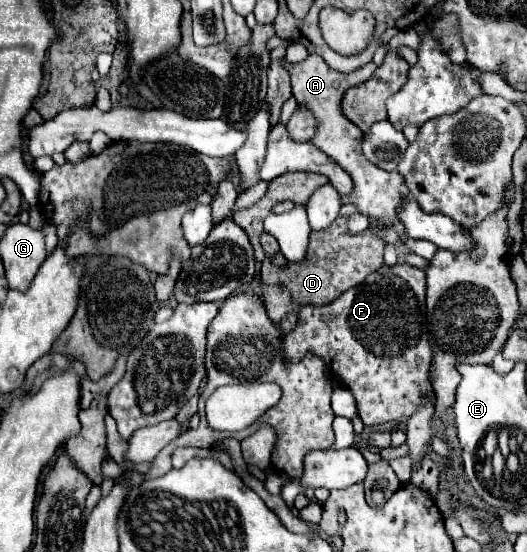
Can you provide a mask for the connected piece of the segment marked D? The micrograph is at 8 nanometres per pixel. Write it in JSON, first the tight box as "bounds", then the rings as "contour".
{"bounds":[260,216,384,304],"contour":[[[348,216],[336,218],[328,228],[320,232],[310,232],[310,244],[304,260],[288,262],[286,266],[278,266],[274,256],[278,254],[278,242],[272,234],[264,232],[260,244],[266,252],[266,258],[260,266],[260,278],[264,284],[282,284],[292,292],[292,298],[298,304],[330,304],[344,290],[360,284],[368,274],[378,270],[384,264],[384,236],[374,234],[372,230],[364,230],[360,234],[348,232]]]}

